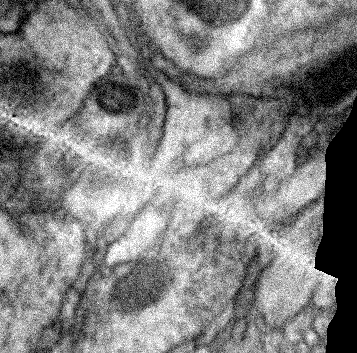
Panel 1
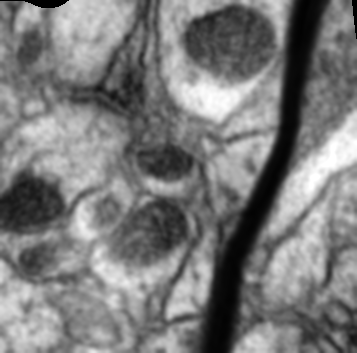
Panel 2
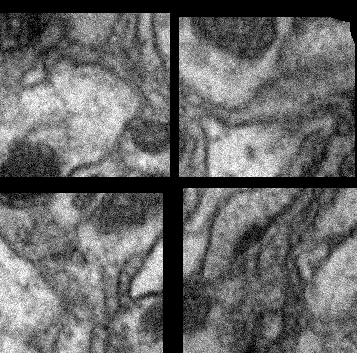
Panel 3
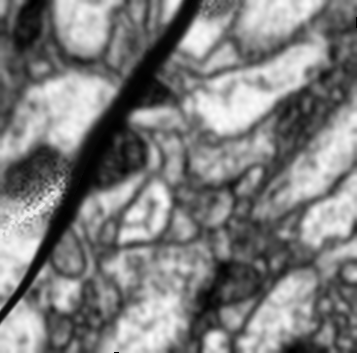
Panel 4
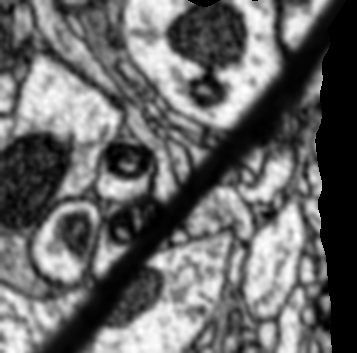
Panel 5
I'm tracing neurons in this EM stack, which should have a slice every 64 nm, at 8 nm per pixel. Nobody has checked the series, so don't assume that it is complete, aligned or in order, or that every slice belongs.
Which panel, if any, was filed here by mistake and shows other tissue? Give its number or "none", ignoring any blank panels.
none

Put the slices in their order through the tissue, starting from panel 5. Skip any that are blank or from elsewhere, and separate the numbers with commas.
5, 1, 3, 2, 4

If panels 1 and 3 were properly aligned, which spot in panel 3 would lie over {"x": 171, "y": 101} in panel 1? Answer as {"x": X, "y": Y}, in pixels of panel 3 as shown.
{"x": 211, "y": 135}

